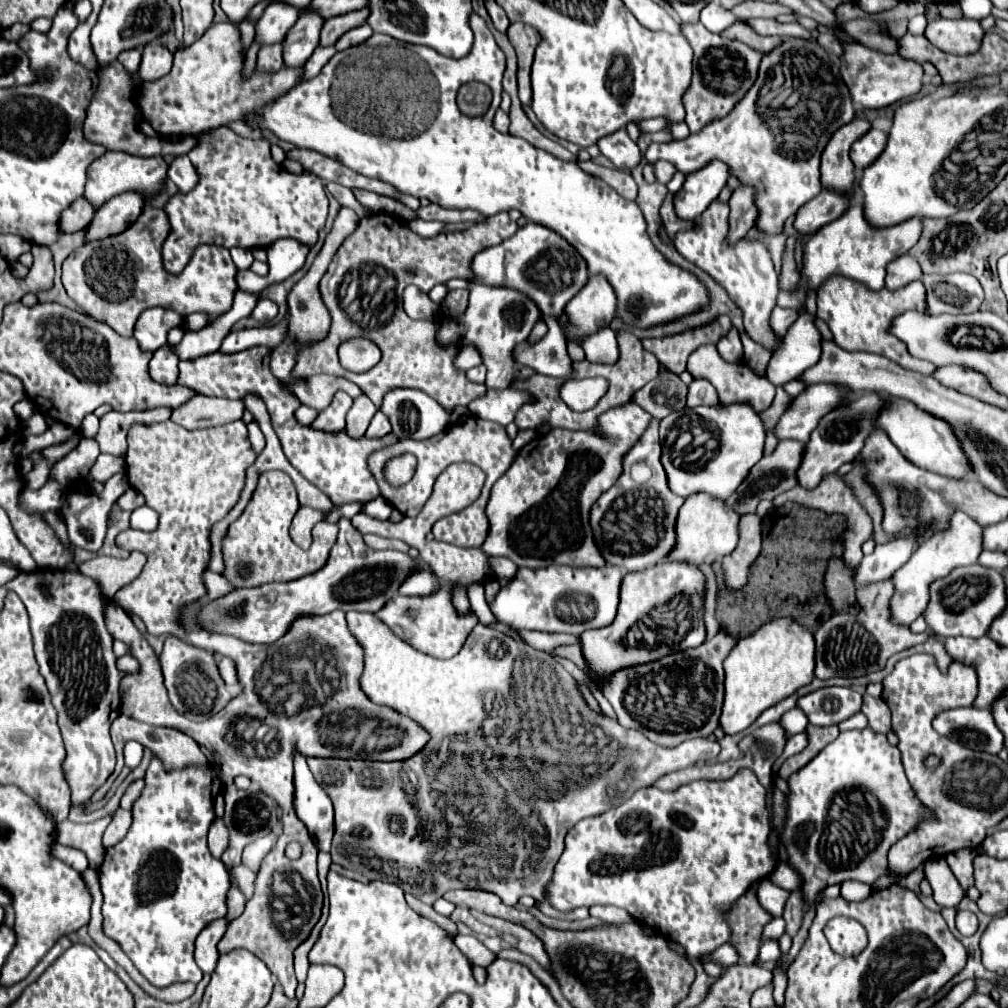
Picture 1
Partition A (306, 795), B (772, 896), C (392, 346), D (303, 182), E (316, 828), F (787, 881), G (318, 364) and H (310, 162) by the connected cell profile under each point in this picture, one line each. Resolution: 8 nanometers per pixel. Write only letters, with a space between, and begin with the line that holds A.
A E
B
C G
D
F
H

